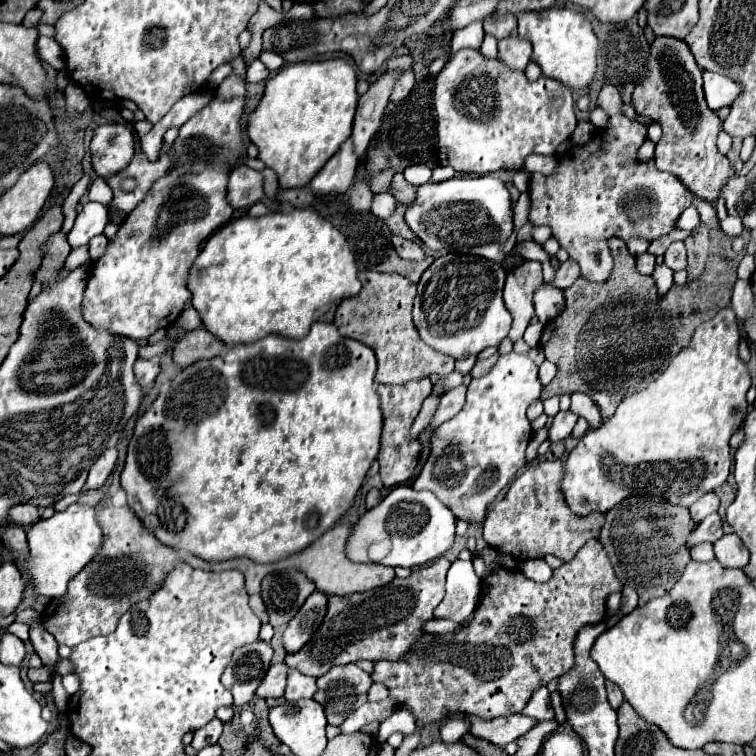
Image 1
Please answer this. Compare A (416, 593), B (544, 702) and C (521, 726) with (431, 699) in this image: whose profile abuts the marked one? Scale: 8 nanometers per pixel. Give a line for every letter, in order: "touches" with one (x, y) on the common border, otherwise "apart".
A: touches (401, 658)
B: touches (531, 696)
C: touches (492, 718)

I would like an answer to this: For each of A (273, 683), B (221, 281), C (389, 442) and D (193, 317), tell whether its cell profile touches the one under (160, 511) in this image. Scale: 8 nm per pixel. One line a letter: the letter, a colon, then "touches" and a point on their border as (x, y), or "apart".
A: apart
B: touches (276, 334)
C: touches (382, 421)
D: apart

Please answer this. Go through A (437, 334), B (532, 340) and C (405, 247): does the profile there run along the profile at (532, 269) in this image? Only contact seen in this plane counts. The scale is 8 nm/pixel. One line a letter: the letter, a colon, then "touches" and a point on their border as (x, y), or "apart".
A: touches (504, 303)
B: touches (526, 329)
C: apart

